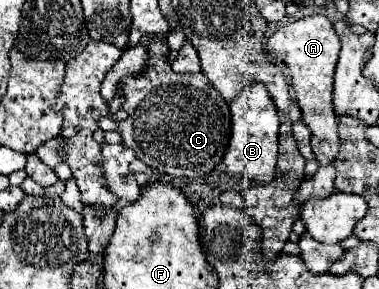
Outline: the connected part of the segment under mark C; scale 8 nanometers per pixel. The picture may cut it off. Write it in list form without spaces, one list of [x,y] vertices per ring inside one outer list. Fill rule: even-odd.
[[[156,37],[150,43],[148,53],[150,53],[150,63],[146,71],[138,77],[122,79],[122,89],[126,99],[122,109],[128,111],[128,119],[118,123],[118,133],[124,137],[124,145],[134,149],[136,157],[142,159],[148,167],[166,173],[170,177],[188,177],[188,179],[204,177],[220,163],[230,141],[232,119],[230,119],[228,103],[210,85],[204,73],[178,75],[170,69],[170,63],[166,61],[166,37]]]

